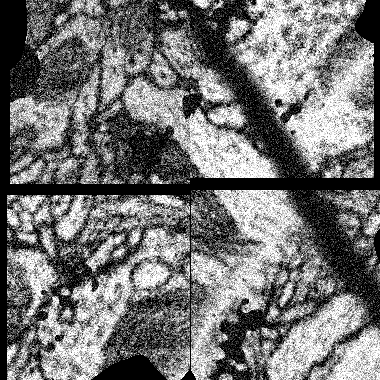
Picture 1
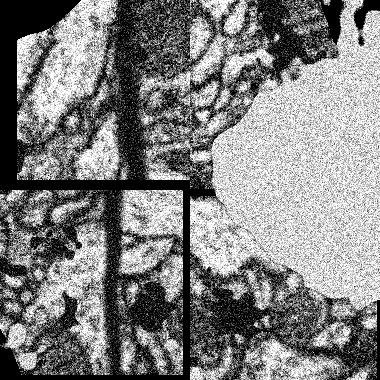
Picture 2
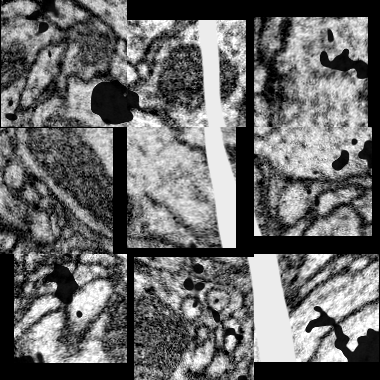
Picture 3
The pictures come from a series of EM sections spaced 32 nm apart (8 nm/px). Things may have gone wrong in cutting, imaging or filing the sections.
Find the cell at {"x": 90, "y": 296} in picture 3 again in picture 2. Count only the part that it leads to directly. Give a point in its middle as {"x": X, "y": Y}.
{"x": 199, "y": 30}

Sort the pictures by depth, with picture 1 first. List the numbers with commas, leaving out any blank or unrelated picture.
1, 2, 3

